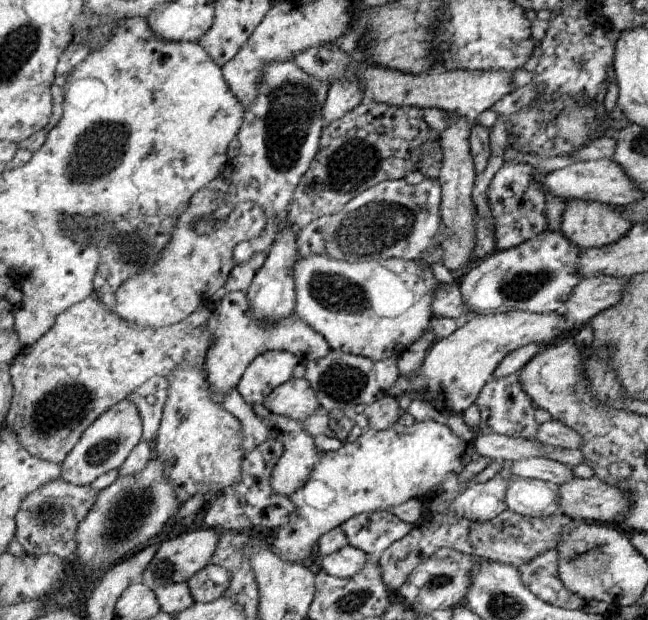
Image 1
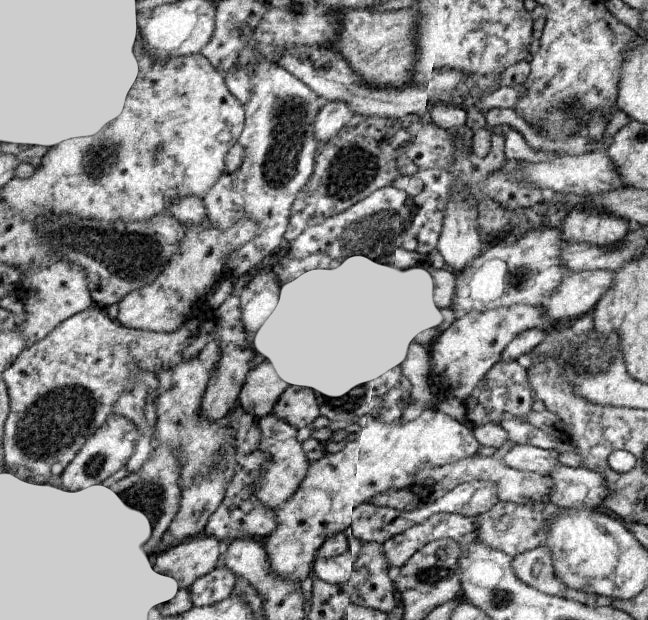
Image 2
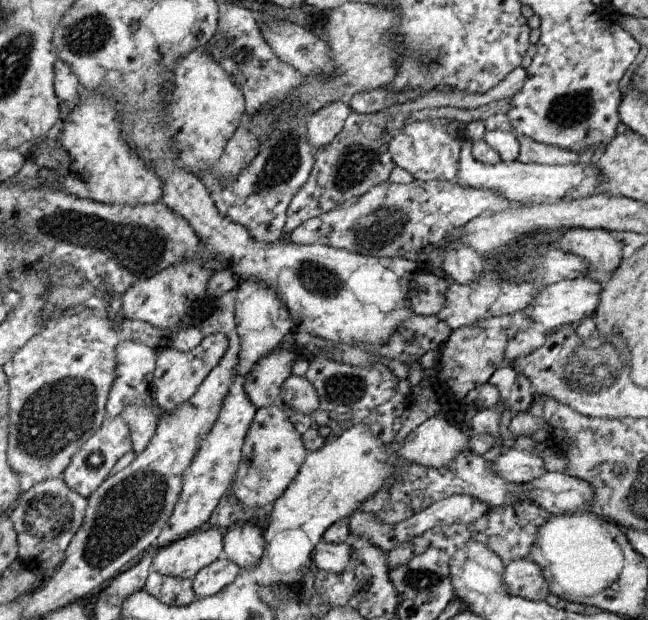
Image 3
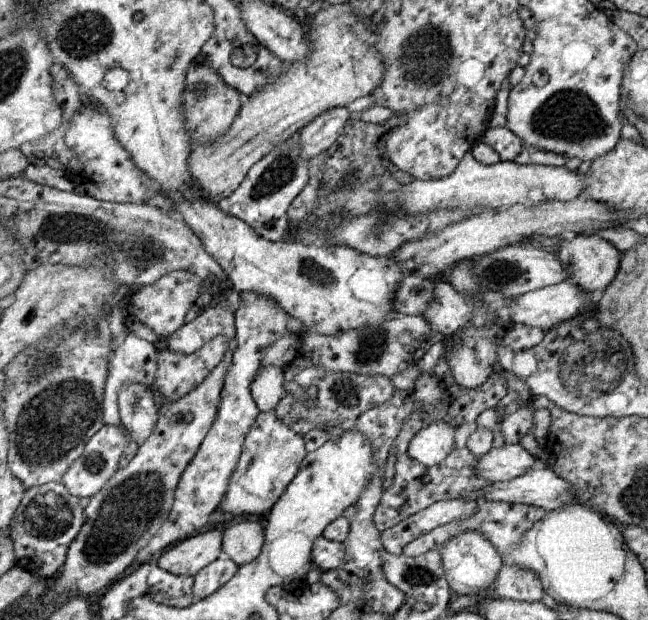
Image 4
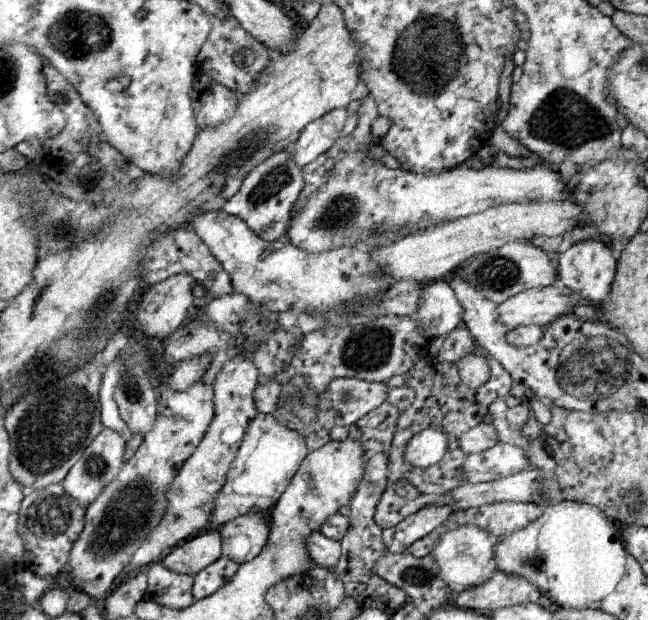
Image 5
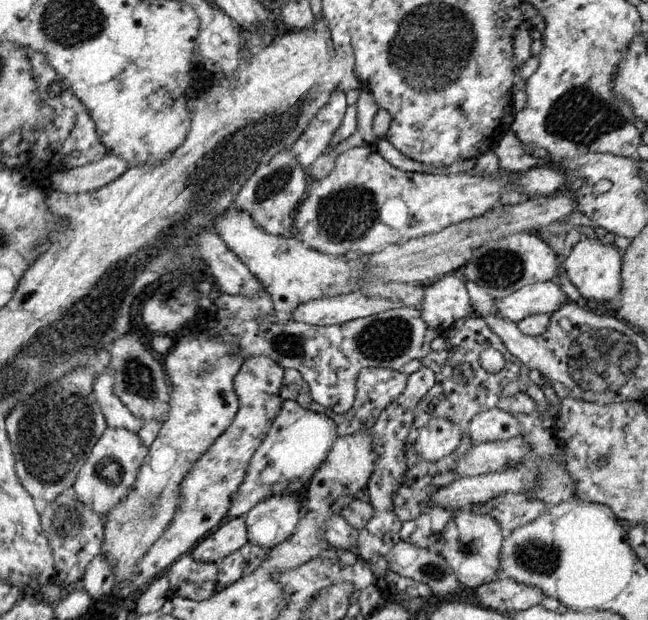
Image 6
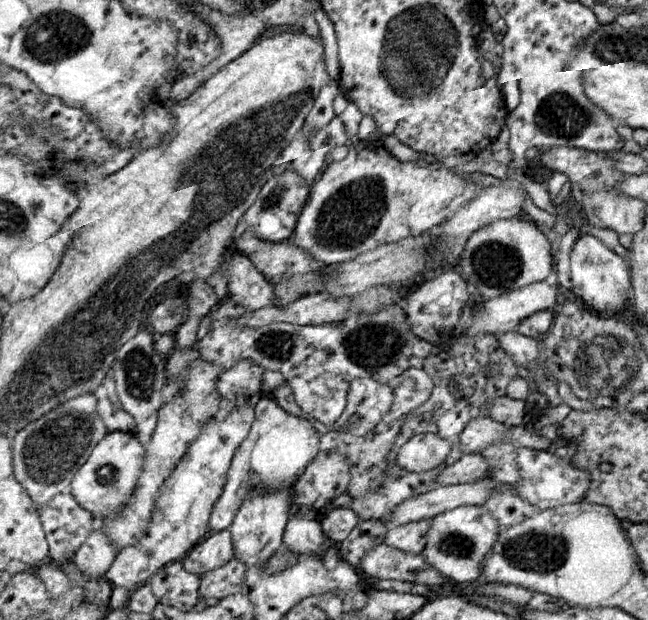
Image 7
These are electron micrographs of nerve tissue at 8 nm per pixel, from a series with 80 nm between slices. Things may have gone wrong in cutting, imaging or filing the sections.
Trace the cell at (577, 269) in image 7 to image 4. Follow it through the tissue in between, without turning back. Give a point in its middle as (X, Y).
(592, 262)

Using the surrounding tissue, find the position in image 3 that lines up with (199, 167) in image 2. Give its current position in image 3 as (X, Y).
(200, 159)

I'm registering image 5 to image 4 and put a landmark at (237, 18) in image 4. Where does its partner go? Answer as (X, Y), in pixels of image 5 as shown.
(237, 18)

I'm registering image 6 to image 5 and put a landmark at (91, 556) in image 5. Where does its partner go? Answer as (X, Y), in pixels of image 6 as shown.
(114, 559)

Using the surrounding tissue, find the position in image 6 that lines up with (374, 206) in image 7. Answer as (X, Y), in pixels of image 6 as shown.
(370, 212)

